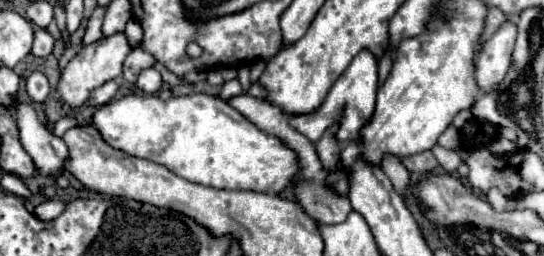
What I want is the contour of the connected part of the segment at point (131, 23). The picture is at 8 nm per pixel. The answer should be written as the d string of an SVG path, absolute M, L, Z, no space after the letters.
M130 19L126 24L126 28L124 31L128 41L134 47L138 47L138 42L143 41L143 31L140 27L140 24L135 19Z

